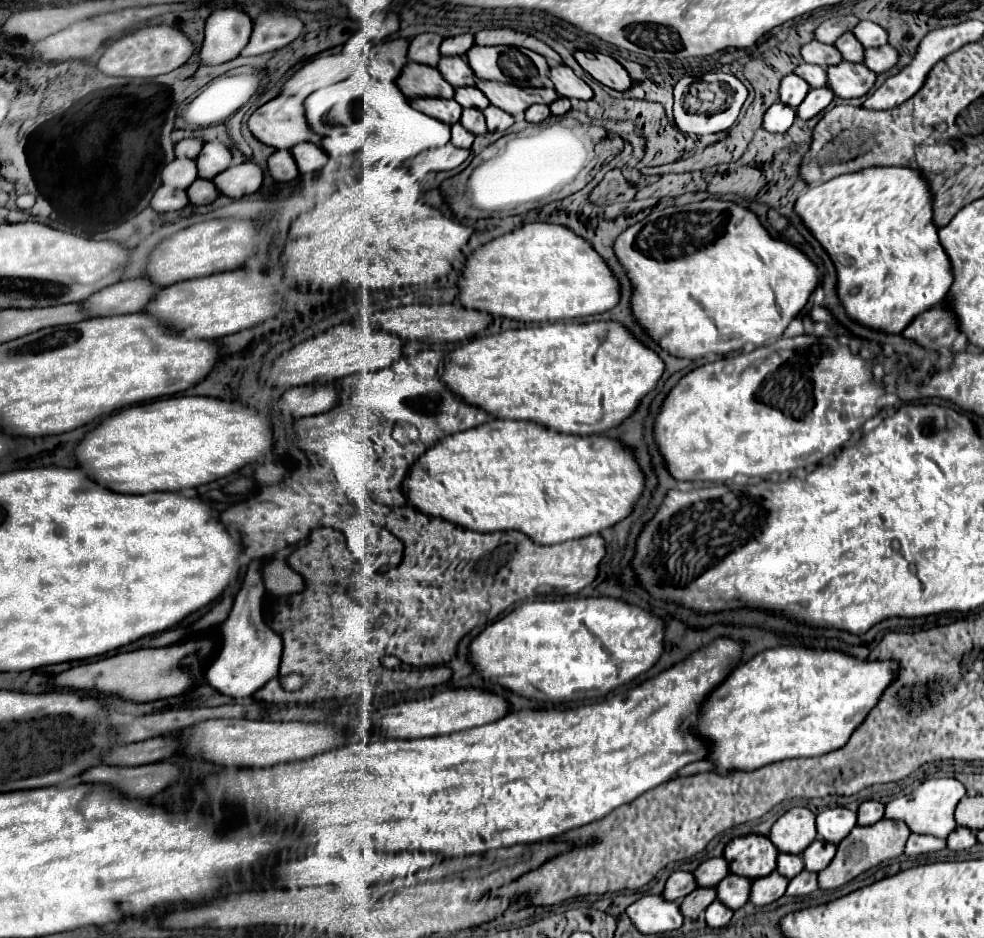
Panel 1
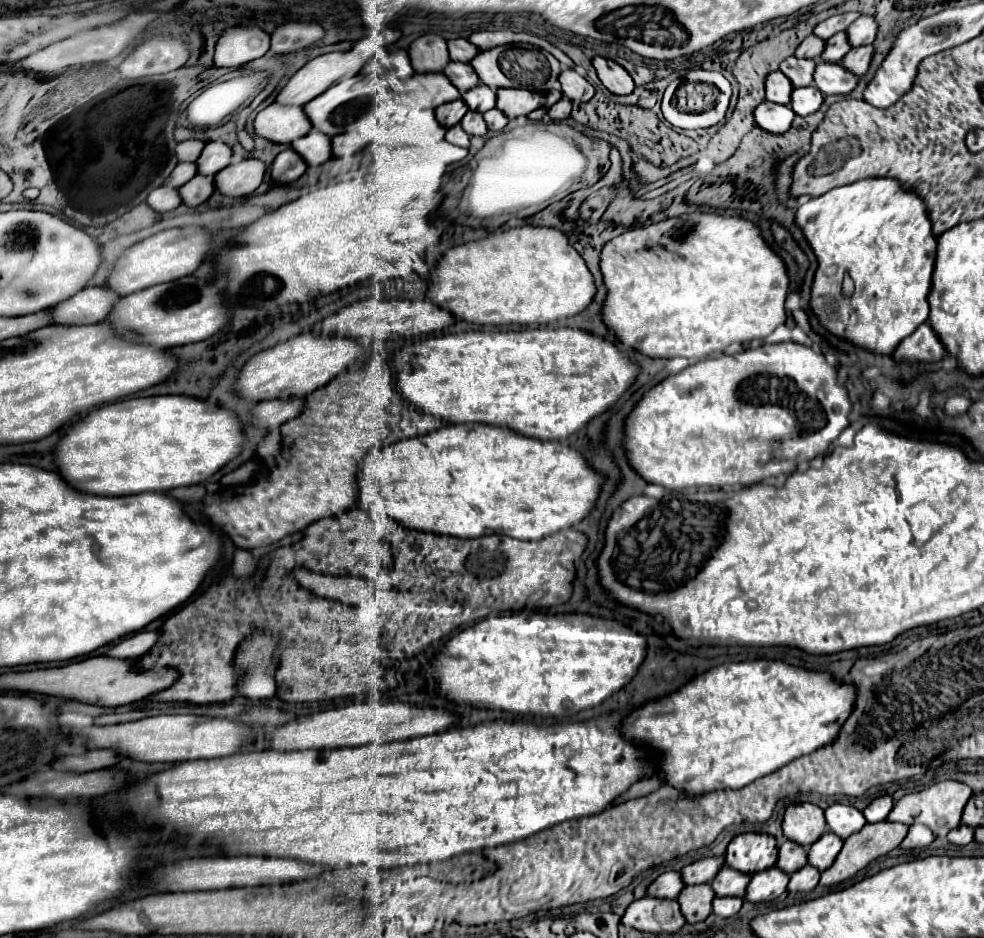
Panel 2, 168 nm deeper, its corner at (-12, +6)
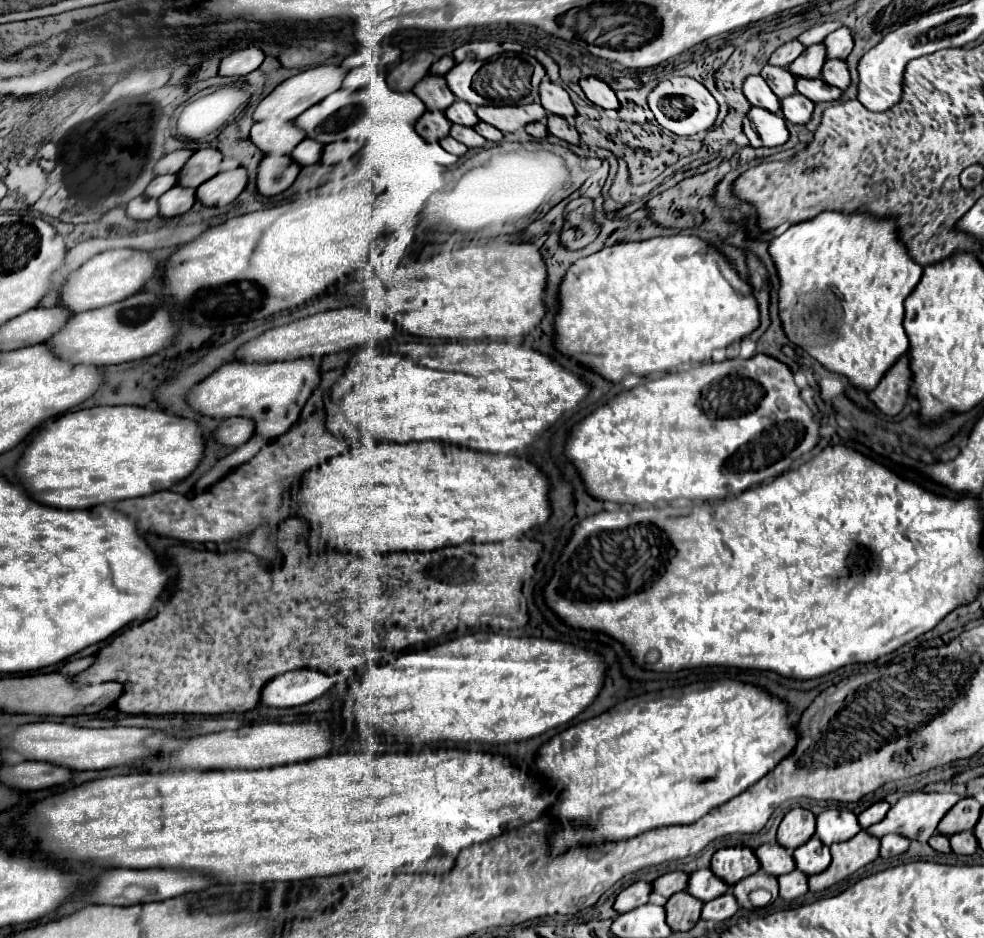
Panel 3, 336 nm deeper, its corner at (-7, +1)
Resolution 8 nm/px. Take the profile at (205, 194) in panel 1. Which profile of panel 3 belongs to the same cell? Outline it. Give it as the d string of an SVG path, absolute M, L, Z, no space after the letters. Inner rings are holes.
M173 186L159 198L159 212L163 218L177 218L189 212L195 204L195 190L185 190L183 186Z

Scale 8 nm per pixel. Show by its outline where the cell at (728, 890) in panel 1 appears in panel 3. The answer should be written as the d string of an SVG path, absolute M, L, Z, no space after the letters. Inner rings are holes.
M705 868L705 870L697 870L689 876L689 886L685 892L699 898L701 902L709 902L713 898L719 898L727 890L729 890L729 886L725 882L721 882L721 878L717 878L709 868Z

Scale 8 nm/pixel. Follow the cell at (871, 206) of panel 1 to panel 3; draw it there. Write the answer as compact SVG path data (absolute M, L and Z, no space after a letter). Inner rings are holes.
M825 210L807 222L793 224L781 236L773 238L769 252L781 278L779 308L789 340L805 348L827 370L845 374L863 390L873 390L881 374L909 348L909 338L903 328L903 302L923 274L923 268L911 258L905 242L897 234L897 220L869 212L843 214Z

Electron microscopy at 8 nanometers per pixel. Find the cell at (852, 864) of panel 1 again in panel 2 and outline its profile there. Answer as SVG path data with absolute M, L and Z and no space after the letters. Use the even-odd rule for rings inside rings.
M866 823L858 833L850 835L844 841L842 853L838 853L834 865L822 871L820 885L836 885L844 879L854 877L860 869L864 869L870 861L886 855L896 849L900 841L906 837L908 827L902 823Z

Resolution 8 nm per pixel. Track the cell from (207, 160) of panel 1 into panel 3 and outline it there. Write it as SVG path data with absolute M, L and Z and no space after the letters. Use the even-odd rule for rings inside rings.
M203 148L197 150L187 164L183 166L183 170L179 172L179 184L181 186L189 186L189 188L197 188L201 186L205 180L213 178L215 174L219 174L219 164L221 164L221 152L215 148Z

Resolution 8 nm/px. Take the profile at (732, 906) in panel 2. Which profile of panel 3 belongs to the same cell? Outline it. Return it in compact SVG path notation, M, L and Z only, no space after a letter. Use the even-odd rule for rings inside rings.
M731 890L727 894L723 894L721 898L715 898L711 902L705 902L703 906L703 920L713 920L713 922L723 922L727 918L731 918L735 912L739 910L739 904L735 900L735 896L731 894Z

